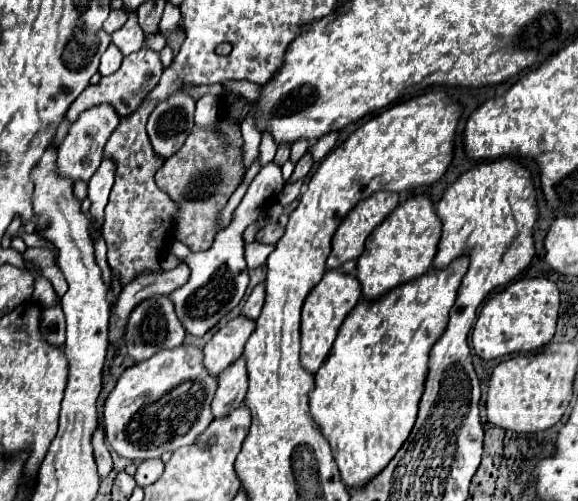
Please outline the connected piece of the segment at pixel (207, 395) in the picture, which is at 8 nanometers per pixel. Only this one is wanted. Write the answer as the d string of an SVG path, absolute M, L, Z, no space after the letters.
M182 343L176 349L158 351L150 359L134 363L120 375L104 401L106 439L120 457L144 461L160 457L164 451L176 451L182 445L194 445L214 417L224 417L242 405L248 387L244 357L226 367L218 379L208 375L202 357L202 349Z

